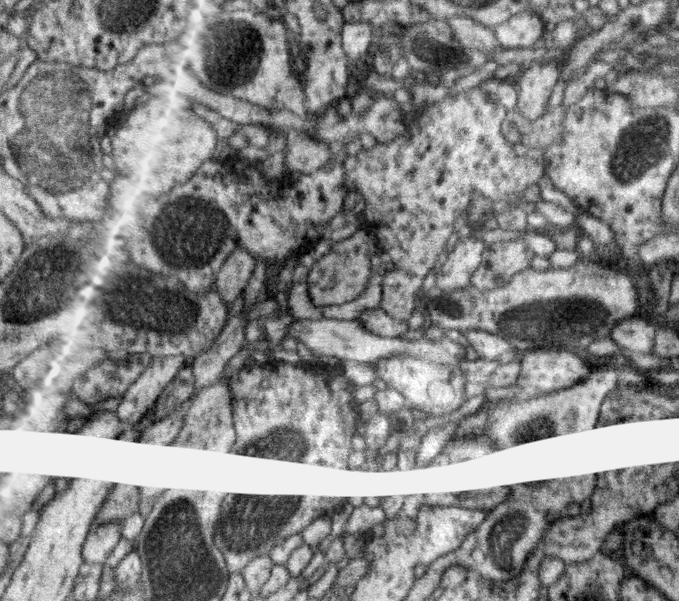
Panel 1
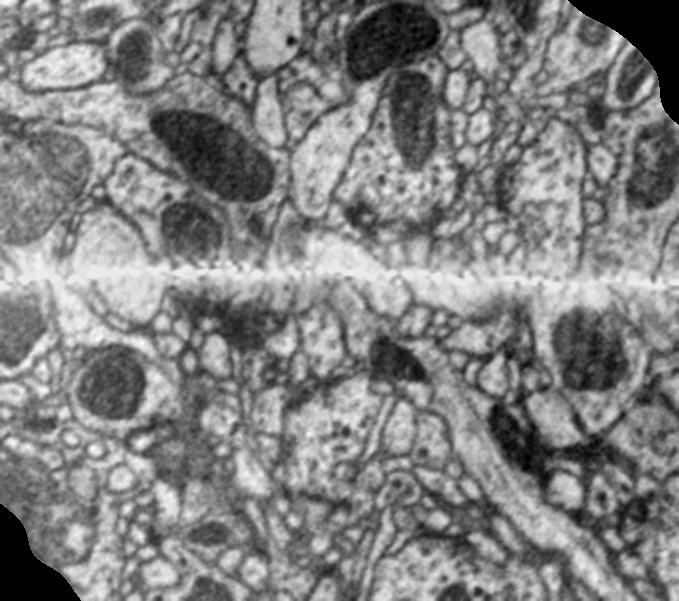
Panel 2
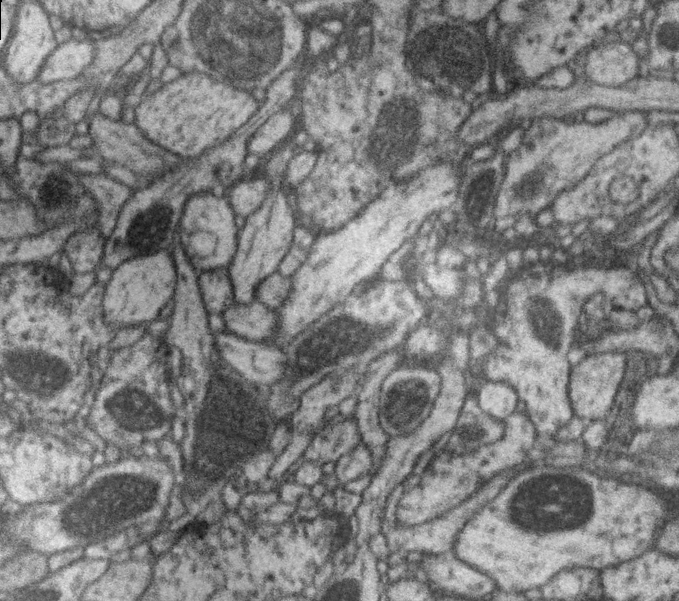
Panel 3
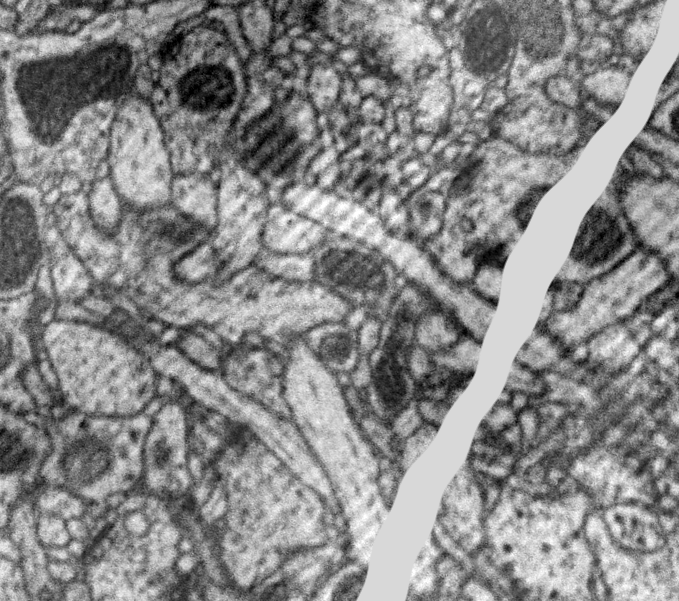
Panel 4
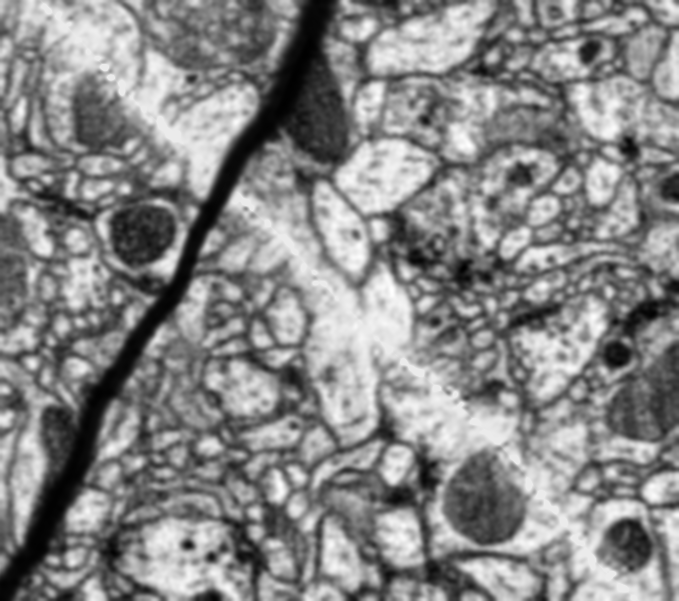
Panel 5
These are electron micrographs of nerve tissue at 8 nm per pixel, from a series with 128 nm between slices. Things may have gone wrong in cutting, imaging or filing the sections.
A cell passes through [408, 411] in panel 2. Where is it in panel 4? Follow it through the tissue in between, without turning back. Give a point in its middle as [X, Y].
[462, 495]

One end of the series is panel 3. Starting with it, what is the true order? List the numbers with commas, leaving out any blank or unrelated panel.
3, 4, 5, 2, 1

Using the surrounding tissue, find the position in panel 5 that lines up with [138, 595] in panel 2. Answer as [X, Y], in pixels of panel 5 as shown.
[19, 404]

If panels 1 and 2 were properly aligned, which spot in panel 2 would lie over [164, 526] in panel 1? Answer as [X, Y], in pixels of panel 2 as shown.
[358, 45]

